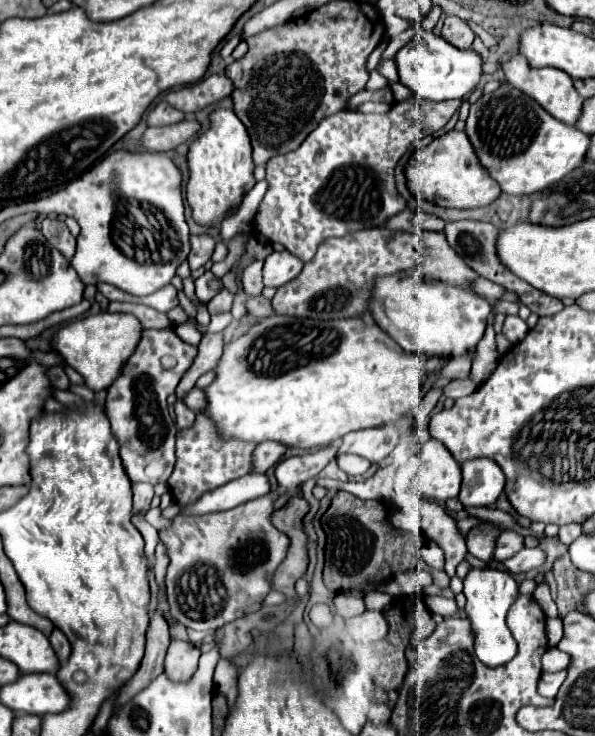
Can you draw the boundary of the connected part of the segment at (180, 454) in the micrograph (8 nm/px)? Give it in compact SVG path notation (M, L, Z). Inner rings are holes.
M196 416L196 422L192 428L178 432L176 438L176 466L174 472L170 476L170 491L175 496L176 501L194 501L202 494L214 488L222 486L240 478L244 474L248 474L252 470L252 444L244 444L244 442L222 442L216 436L216 428L214 424L206 418L206 416Z

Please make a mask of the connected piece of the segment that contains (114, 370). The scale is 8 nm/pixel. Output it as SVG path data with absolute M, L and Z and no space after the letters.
M100 312L100 314L86 316L82 320L70 322L68 326L60 328L54 334L50 344L84 378L84 382L90 390L100 392L116 380L124 362L134 352L134 348L140 340L140 332L142 332L142 326L132 314Z

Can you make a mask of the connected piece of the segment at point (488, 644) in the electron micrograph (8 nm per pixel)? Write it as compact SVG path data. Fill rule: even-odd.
M470 566L468 576L464 578L464 594L466 594L466 614L472 622L474 630L474 650L476 656L488 666L502 666L516 656L516 640L512 638L506 626L506 614L518 596L516 580L498 568L474 568Z

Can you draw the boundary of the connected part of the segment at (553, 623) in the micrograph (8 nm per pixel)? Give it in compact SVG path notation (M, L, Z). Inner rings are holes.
M548 618L546 632L548 632L550 646L556 646L560 642L560 638L562 638L562 620L560 618Z

